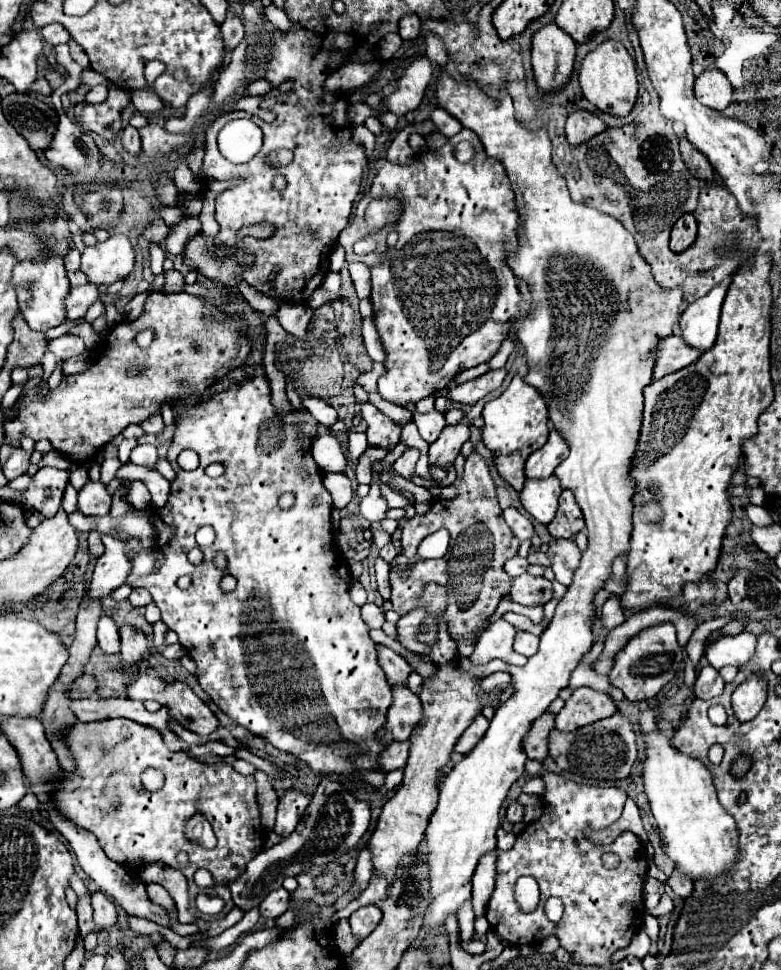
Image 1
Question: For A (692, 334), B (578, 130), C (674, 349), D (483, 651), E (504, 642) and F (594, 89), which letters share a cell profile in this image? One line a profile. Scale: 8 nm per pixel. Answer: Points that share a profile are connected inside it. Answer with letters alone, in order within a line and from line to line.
A
B
C
D E
F

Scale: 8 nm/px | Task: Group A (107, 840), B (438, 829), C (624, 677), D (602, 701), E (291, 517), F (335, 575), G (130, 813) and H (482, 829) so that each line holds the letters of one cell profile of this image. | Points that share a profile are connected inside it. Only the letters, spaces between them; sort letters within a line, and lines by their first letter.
A G
B H
C
D
E F

